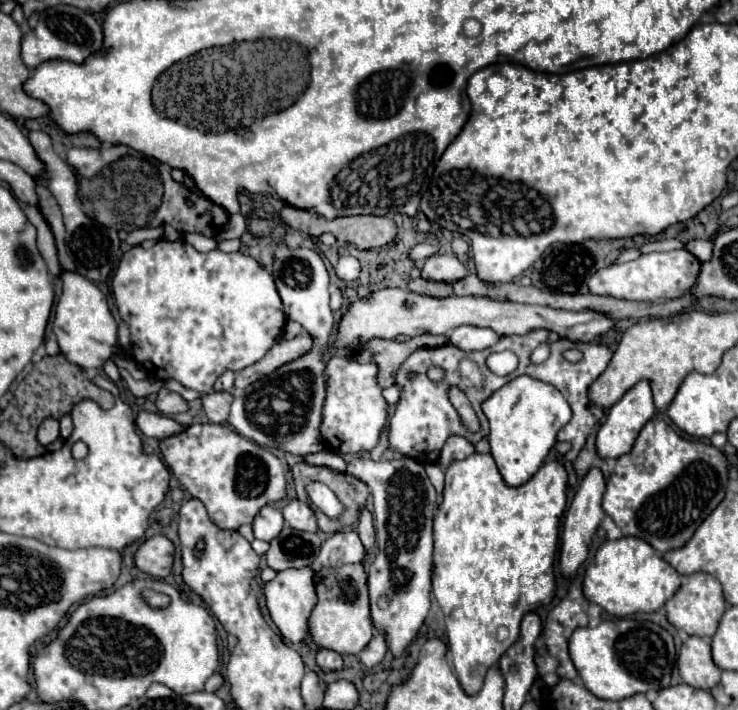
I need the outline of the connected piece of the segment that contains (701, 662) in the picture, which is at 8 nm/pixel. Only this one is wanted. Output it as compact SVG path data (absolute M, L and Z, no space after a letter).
M690 636L678 654L680 678L700 690L712 690L722 676L722 670L714 666L710 656L710 640L700 636Z

